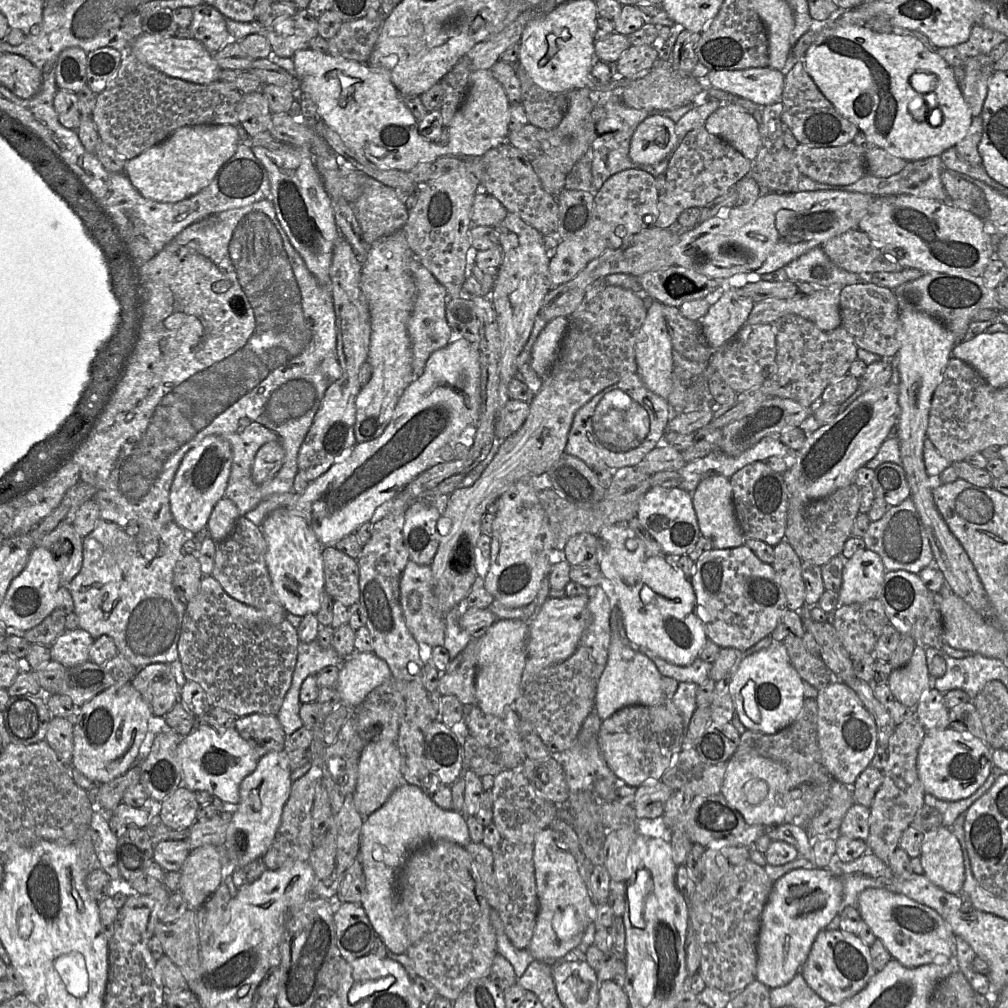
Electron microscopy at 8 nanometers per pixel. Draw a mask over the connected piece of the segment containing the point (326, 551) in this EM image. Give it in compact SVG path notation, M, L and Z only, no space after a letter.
M334 546L322 548L325 591L346 607L359 601L359 566L357 560Z

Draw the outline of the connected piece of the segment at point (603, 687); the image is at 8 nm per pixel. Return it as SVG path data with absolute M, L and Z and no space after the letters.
M618 605L610 613L610 644L606 666L600 676L595 696L595 712L603 721L616 711L633 705L655 706L666 700L661 688L661 678L656 665L646 655L622 642L626 638L623 617Z

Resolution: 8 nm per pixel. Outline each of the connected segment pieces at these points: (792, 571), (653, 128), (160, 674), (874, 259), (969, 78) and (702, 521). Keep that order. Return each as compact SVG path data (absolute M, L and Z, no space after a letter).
M782 540L774 546L772 567L786 596L787 609L801 616L805 604L805 584L801 574L802 560L788 541Z
M653 114L636 128L629 156L638 165L655 164L672 155L678 144L676 123L664 115Z
M149 664L138 670L131 680L156 718L164 716L179 701L180 686L170 664Z
M858 229L829 239L822 249L836 266L853 273L897 272L903 269L896 257L884 253L865 232Z
M982 54L966 59L963 64L965 77L961 92L973 117L982 112L994 63L988 55Z
M712 475L702 480L692 493L692 503L702 536L709 538L715 549L735 548L745 543L734 513L732 486L729 478Z

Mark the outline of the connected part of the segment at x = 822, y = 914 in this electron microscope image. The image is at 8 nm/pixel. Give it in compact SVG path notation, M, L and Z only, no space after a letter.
M799 868L774 882L761 918L756 980L772 989L787 985L801 972L817 934L840 914L842 899L843 884L827 869Z

